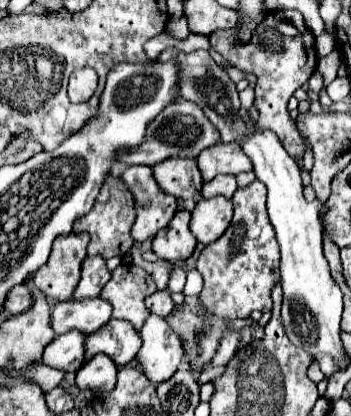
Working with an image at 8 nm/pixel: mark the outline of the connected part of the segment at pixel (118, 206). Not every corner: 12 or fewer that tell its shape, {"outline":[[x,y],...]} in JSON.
{"outline":[[121,178],[107,182],[75,232],[89,232],[87,256],[123,256],[135,200]]}

